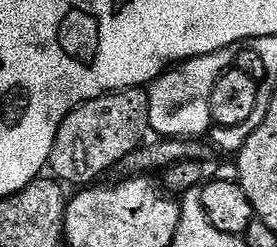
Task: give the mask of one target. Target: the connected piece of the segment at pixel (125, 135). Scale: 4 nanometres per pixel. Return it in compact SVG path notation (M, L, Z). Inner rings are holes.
M147 89L118 90L85 102L64 119L60 131L56 133L50 159L51 173L64 184L95 183L99 174L106 173L111 166L118 165L124 157L125 161L139 150L144 142L144 133L147 135L149 130Z

